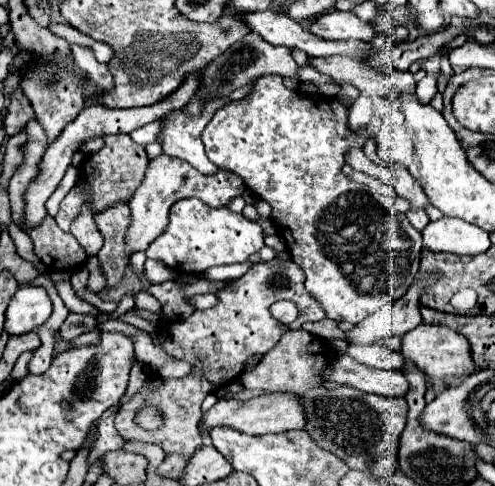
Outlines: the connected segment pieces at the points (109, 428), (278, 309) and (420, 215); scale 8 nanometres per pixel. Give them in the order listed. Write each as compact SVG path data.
M116 412L110 414L108 418L102 418L100 424L98 424L98 440L96 440L96 446L92 448L92 454L88 458L88 462L92 464L96 460L96 456L102 456L106 454L108 450L122 450L124 448L124 440L122 436L116 432L114 428L114 418L116 418Z
M280 300L280 302L274 302L270 306L270 314L282 322L282 324L290 324L296 316L298 316L298 308L294 302L288 302L288 300Z
M408 210L406 216L408 216L410 224L412 224L416 230L424 230L424 228L428 226L428 222L430 222L430 218L428 218L428 214L426 214L424 210Z

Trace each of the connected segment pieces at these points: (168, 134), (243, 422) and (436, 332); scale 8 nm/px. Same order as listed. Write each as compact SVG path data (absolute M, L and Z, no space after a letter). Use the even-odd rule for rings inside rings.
M252 86L240 88L240 90L232 92L230 98L208 100L204 104L204 110L202 110L200 116L190 118L182 110L176 110L170 116L166 116L166 122L164 122L164 128L162 128L162 136L160 136L160 144L162 144L164 152L168 156L176 156L176 158L182 158L182 160L190 162L190 166L194 166L200 174L206 174L206 176L216 174L218 168L206 158L200 134L202 134L204 126L210 122L210 118L214 116L214 112L220 106L226 104L226 100L238 100L250 88Z
M262 394L260 398L252 398L248 402L218 400L208 412L202 414L202 420L200 420L200 426L204 432L210 432L214 426L226 426L252 436L298 430L298 428L304 428L304 424L306 422L304 422L302 404L294 394Z
M418 324L414 330L410 330L402 340L402 354L410 360L414 360L426 376L444 380L444 378L466 378L472 372L476 372L472 354L470 354L470 342L466 342L466 336L446 328L446 326L434 326L434 324Z

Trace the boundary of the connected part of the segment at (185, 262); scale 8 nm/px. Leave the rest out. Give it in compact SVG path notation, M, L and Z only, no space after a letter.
M178 200L170 208L170 224L146 250L148 258L164 262L178 274L202 274L218 264L246 262L264 246L264 232L258 222L224 208L210 208L202 200Z

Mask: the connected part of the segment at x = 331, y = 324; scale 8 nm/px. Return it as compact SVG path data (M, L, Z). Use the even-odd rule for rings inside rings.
M324 318L324 320L320 320L320 322L306 322L306 324L302 324L302 328L304 328L306 332L318 336L318 338L326 338L326 340L342 338L342 340L348 342L346 334L344 334L344 332L336 326L336 322L330 320L330 318Z

